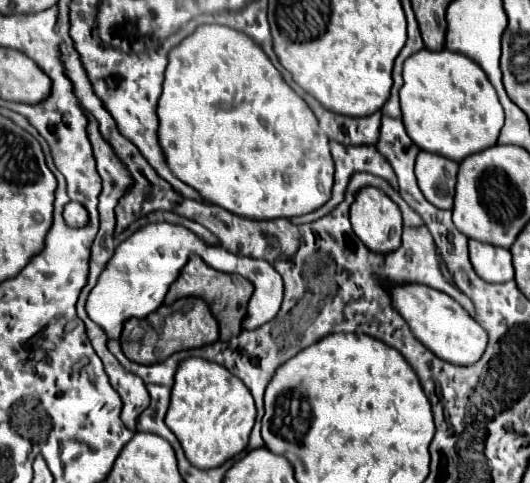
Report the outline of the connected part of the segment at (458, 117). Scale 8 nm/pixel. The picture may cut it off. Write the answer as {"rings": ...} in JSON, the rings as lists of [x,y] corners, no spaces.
{"rings":[[[423,49],[423,51],[411,55],[411,59],[407,59],[407,63],[403,67],[403,81],[405,83],[399,91],[401,113],[403,113],[401,119],[405,123],[407,135],[419,149],[437,153],[441,157],[461,163],[465,157],[479,153],[487,147],[493,147],[497,143],[499,131],[503,127],[503,107],[497,99],[493,85],[489,83],[487,75],[483,73],[483,69],[469,57],[447,51],[447,49],[435,51],[435,53]]]}

